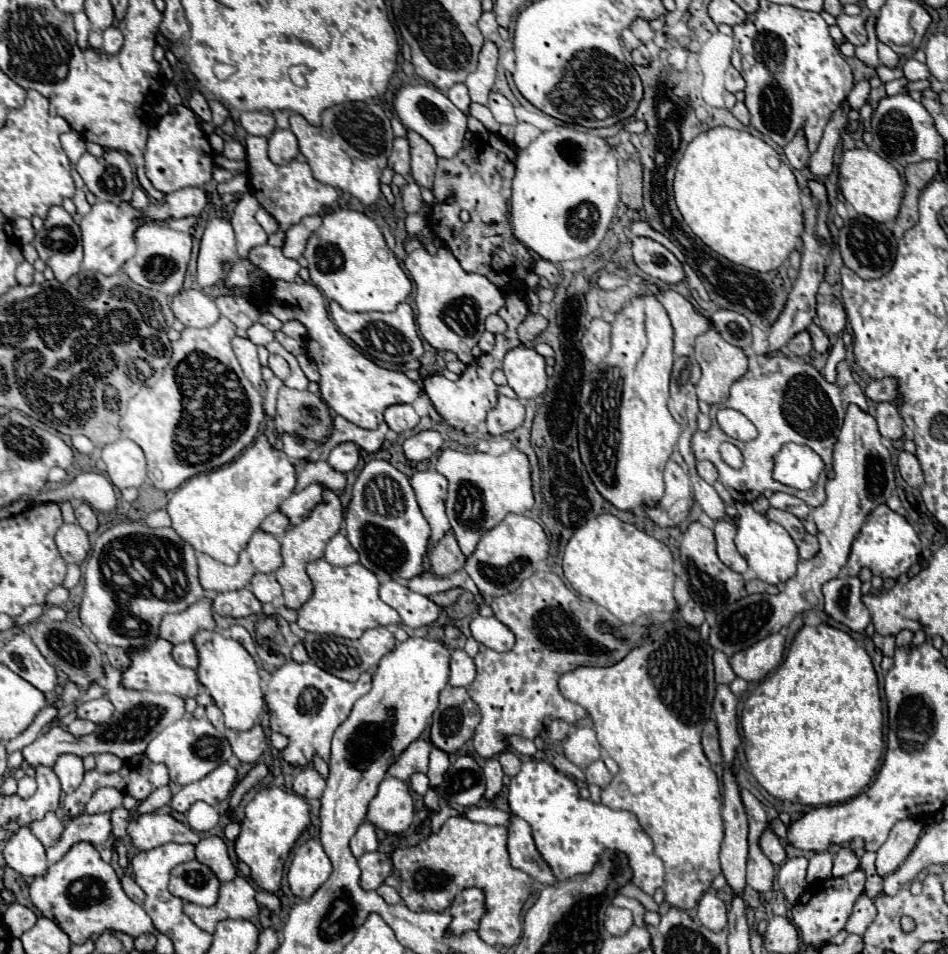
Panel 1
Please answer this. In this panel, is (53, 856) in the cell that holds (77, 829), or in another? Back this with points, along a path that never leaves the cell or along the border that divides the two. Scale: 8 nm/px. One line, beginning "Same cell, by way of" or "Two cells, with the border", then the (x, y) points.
Same cell, by way of (68, 841)

